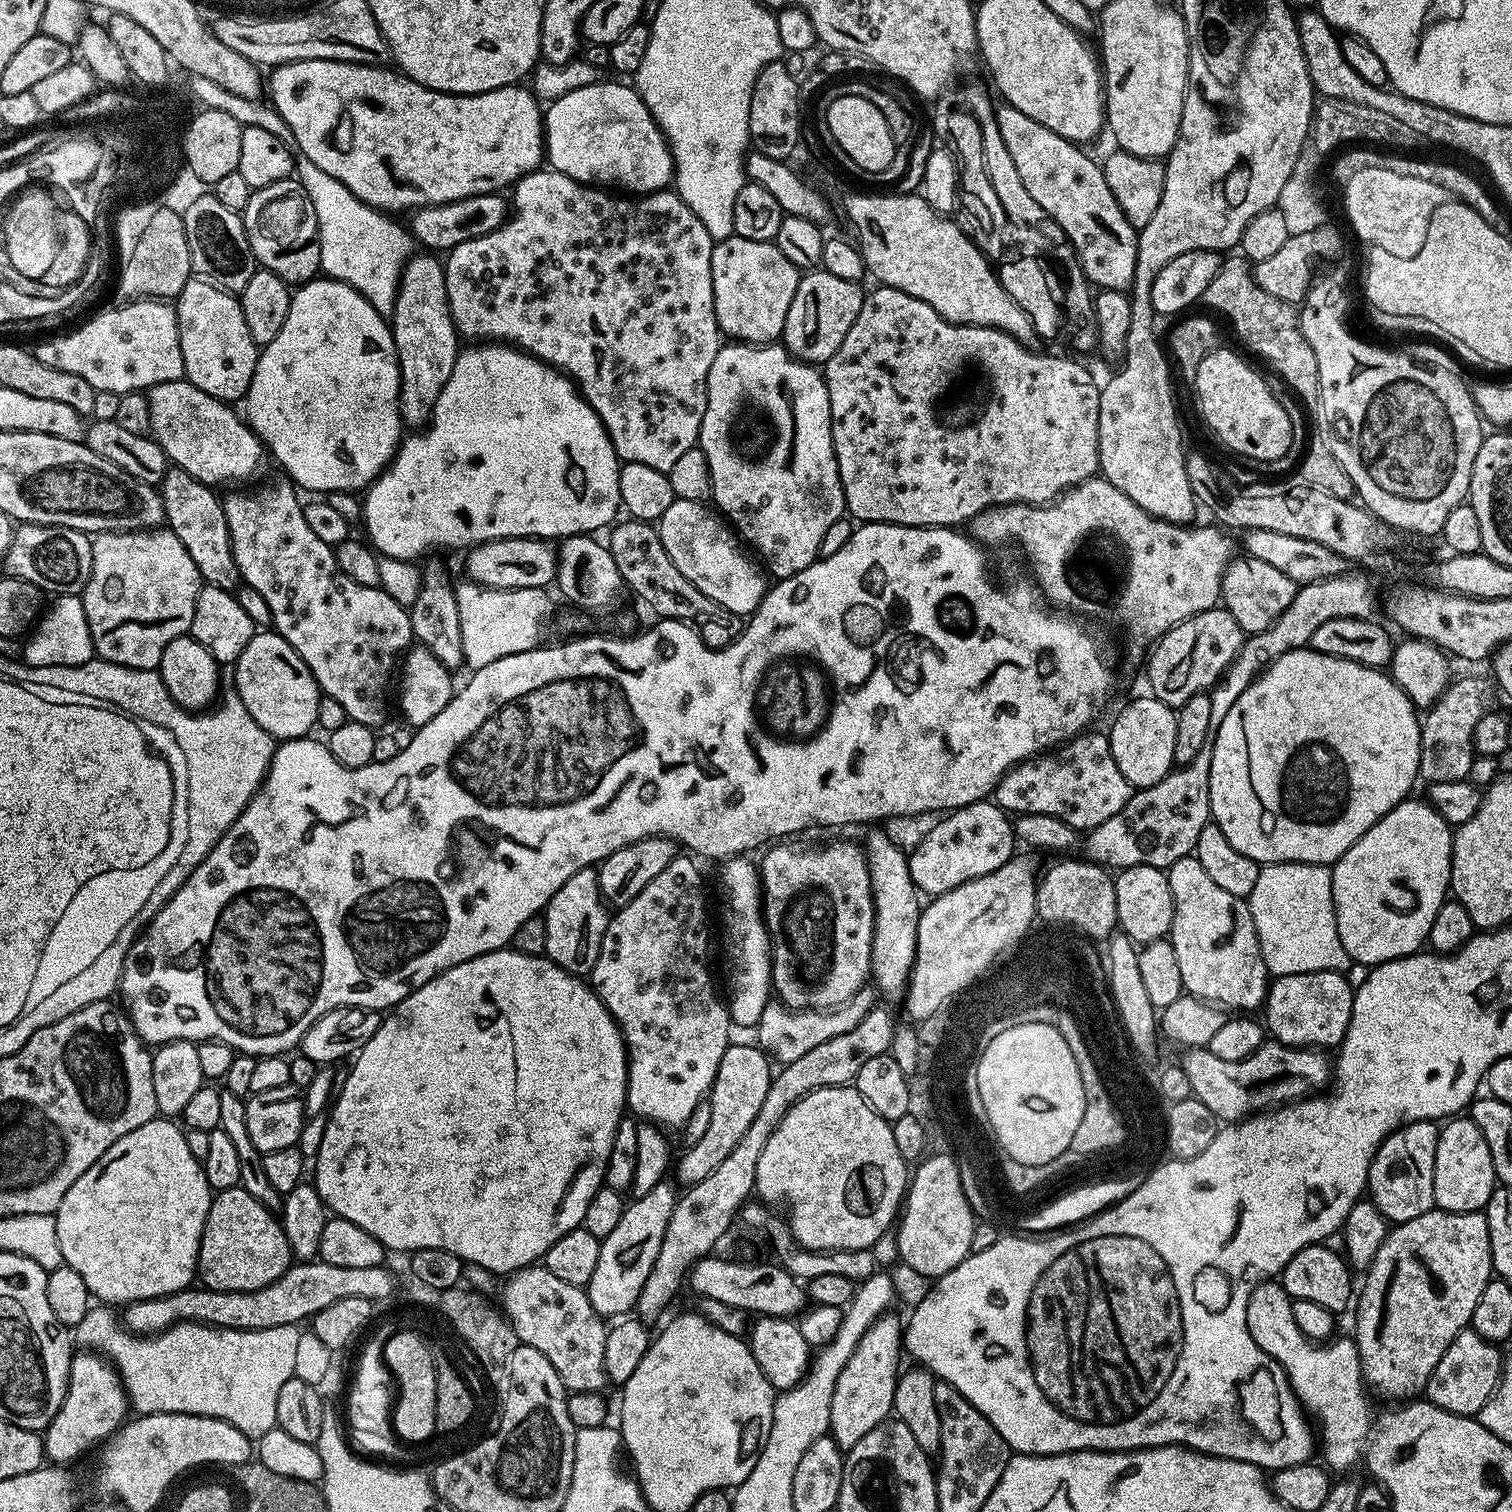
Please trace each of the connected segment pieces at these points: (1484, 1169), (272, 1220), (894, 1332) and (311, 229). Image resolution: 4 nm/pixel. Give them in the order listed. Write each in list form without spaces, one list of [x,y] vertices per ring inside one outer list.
[[[1452,1118],[1440,1128],[1438,1150],[1434,1162],[1434,1198],[1436,1208],[1446,1212],[1479,1212],[1487,1209],[1492,1193],[1496,1191],[1498,1181],[1494,1162],[1490,1158],[1490,1146],[1486,1146],[1486,1138],[1482,1130],[1471,1118]]]
[[[239,1186],[227,1188],[224,1192],[216,1192],[212,1197],[212,1205],[206,1214],[206,1222],[202,1230],[202,1238],[200,1239],[200,1262],[198,1265],[198,1280],[205,1288],[213,1288],[219,1292],[245,1292],[246,1290],[258,1290],[262,1286],[270,1286],[270,1282],[274,1282],[278,1278],[282,1278],[282,1274],[286,1274],[286,1270],[290,1267],[290,1261],[293,1259],[292,1252],[288,1248],[286,1242],[286,1234],[281,1217],[275,1211],[266,1206],[262,1206],[262,1202],[258,1202],[258,1198],[254,1198],[254,1194],[250,1194]]]
[[[893,1314],[879,1316],[858,1342],[854,1354],[842,1368],[834,1386],[834,1398],[830,1402],[828,1432],[839,1448],[847,1450],[858,1446],[870,1430],[893,1415],[892,1403],[896,1389],[896,1377],[902,1371],[902,1320]]]
[[[289,178],[270,182],[270,186],[255,189],[246,202],[242,213],[246,238],[250,242],[250,250],[254,254],[257,265],[282,278],[289,286],[307,284],[320,272],[320,235],[318,234],[318,214],[314,214],[314,202],[306,194],[304,185],[299,179]]]

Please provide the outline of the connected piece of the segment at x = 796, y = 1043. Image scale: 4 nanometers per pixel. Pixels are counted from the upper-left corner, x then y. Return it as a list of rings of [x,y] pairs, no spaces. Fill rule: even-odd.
[[[865,986],[857,992],[855,1000],[850,1000],[843,1008],[835,1010],[793,1010],[780,1003],[779,999],[769,999],[766,1010],[762,1010],[762,1018],[754,1029],[755,1043],[763,1048],[773,1061],[780,1060],[781,1065],[794,1062],[794,1058],[802,1058],[806,1050],[814,1050],[814,1046],[822,1046],[822,1042],[830,1042],[830,1038],[838,1038],[838,1034],[846,1034],[854,1030],[854,1026],[858,1026],[858,1022],[862,1022],[862,1018],[866,1018],[869,1010],[874,1007],[872,996],[874,997],[873,989]]]

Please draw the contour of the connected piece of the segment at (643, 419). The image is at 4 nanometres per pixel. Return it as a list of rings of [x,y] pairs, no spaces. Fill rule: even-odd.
[[[537,170],[521,176],[511,189],[510,208],[512,213],[502,227],[454,246],[443,261],[446,294],[457,333],[465,341],[468,339],[468,342],[503,342],[513,345],[559,368],[571,376],[580,391],[588,397],[592,409],[604,423],[604,429],[608,431],[621,461],[642,463],[667,473],[670,466],[678,462],[680,455],[697,447],[702,430],[702,414],[706,414],[710,366],[714,366],[714,358],[718,358],[722,343],[722,333],[714,314],[712,236],[706,234],[706,226],[698,222],[694,210],[690,210],[690,206],[686,206],[686,202],[682,202],[675,191],[649,192],[629,198],[624,194],[613,194],[600,186],[579,184],[574,178],[551,170]]]

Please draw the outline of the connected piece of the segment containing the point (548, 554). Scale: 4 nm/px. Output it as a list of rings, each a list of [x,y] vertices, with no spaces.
[[[515,536],[505,540],[491,540],[467,549],[467,579],[483,588],[543,588],[556,579],[555,543],[530,536]]]

